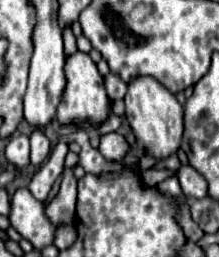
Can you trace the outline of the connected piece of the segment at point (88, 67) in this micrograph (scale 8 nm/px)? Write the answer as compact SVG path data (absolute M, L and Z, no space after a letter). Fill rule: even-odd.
M77 52L73 56L67 58L65 62L65 78L67 78L67 86L63 92L63 100L57 108L57 120L61 124L81 124L81 122L89 122L95 128L99 128L103 122L107 122L109 114L111 114L111 100L105 92L103 76L97 70L97 64L91 60L89 54Z

